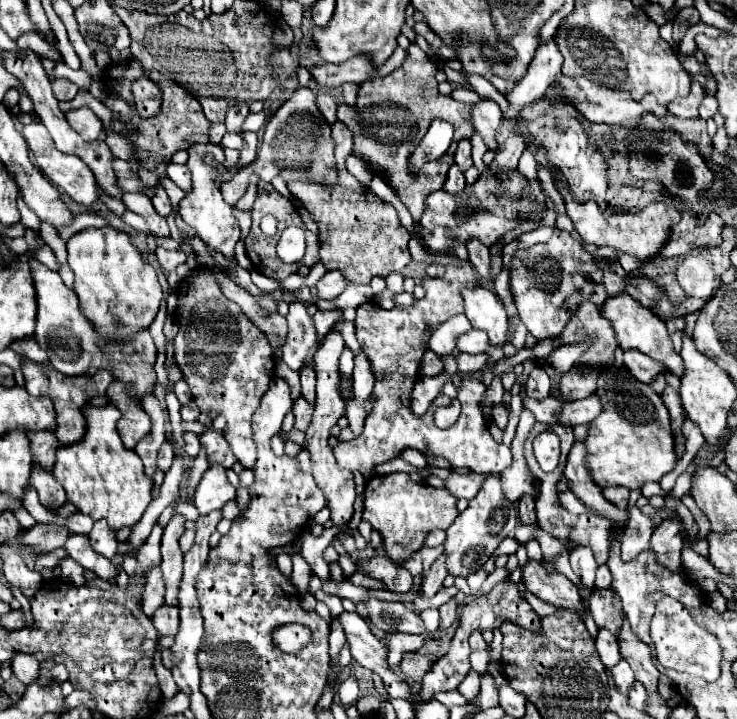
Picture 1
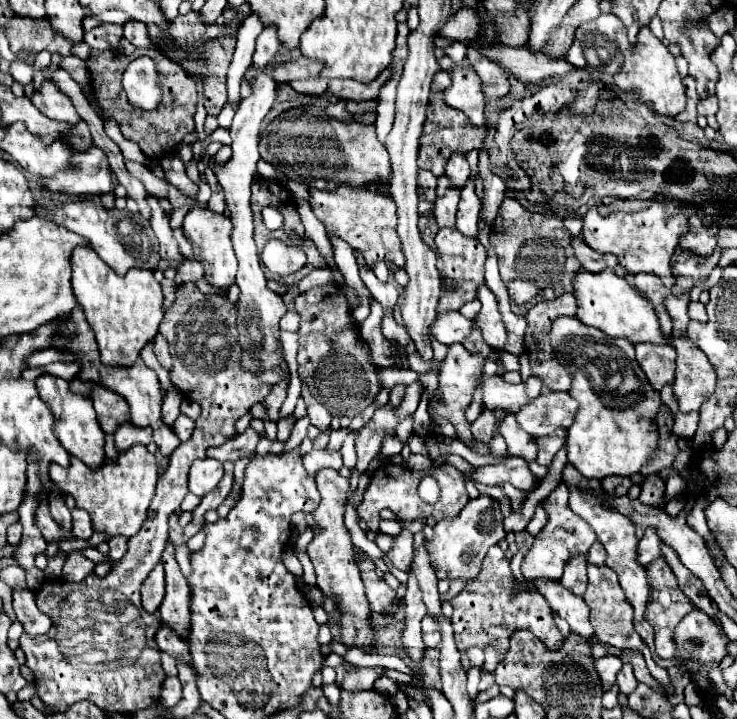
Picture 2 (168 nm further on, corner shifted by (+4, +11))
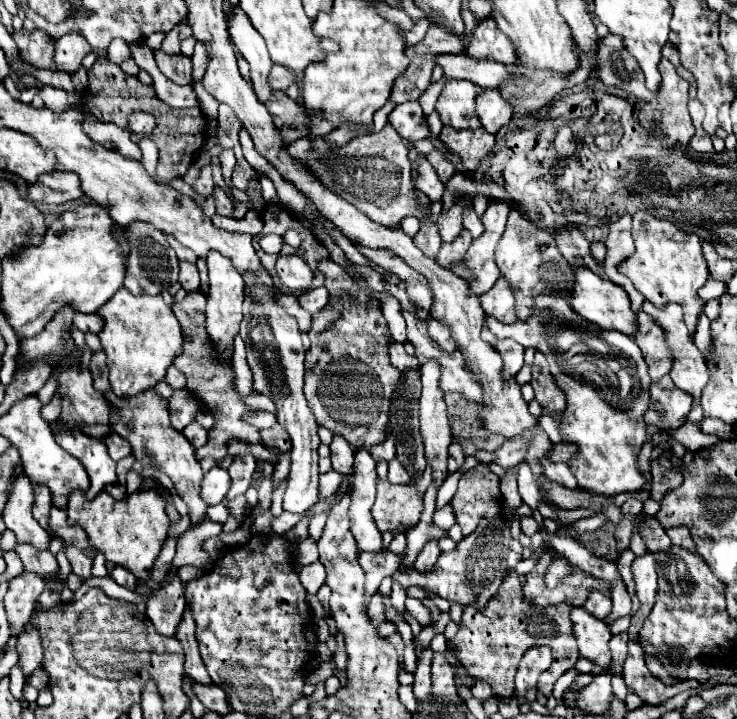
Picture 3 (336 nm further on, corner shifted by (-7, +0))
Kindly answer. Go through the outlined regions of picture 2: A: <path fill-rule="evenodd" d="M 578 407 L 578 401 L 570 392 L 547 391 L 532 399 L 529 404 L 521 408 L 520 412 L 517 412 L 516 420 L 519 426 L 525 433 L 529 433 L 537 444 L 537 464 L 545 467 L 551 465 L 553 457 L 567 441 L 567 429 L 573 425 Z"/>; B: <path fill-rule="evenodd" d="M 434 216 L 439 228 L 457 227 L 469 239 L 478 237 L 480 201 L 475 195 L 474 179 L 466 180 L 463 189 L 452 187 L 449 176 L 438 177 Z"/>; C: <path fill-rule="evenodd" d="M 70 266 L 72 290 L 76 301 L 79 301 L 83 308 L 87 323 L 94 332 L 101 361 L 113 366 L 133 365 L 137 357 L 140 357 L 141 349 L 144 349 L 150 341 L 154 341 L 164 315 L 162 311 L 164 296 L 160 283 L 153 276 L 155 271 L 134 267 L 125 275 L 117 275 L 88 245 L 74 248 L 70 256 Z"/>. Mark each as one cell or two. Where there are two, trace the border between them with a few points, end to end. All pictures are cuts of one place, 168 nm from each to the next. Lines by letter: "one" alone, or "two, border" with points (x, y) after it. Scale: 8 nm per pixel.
A: two, border (566, 429), (564, 427), (557, 427), (550, 433), (534, 439)
B: two, border (460, 189), (459, 201), (455, 212), (455, 226)
C: one

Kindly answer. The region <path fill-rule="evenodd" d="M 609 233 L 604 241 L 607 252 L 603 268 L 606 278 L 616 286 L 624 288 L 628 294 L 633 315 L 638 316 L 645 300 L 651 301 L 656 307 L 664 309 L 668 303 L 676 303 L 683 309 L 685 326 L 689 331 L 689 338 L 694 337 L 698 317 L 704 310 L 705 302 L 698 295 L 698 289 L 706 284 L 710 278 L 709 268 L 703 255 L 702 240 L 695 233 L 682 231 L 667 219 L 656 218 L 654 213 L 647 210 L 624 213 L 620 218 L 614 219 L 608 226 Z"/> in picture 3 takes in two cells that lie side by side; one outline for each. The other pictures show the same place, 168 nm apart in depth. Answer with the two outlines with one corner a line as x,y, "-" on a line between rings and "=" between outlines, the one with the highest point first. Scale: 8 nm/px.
647,210
633,212
631,235
635,245
631,258
620,263
619,273
632,280
634,287
656,307
664,309
668,303
676,303
683,309
685,326
689,338
694,337
698,317
704,310
705,302
698,295
698,289
710,278
709,268
703,255
702,240
695,233
682,231
667,219
656,218
=
626,212
609,224
609,233
606,241
603,242
607,249
603,268
609,281
624,288
628,294
633,315
637,317
645,302
644,295
634,287
631,279
628,279
623,273
619,273
620,263
631,258
635,251
631,223
633,223
633,214

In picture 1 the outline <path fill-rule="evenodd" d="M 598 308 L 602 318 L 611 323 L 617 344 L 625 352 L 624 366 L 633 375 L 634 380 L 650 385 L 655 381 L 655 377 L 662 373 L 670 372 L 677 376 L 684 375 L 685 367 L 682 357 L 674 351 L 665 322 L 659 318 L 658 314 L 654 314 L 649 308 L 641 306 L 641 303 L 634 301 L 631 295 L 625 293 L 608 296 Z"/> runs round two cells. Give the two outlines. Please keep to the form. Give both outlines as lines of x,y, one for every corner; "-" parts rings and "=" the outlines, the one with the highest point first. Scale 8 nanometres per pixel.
625,293
608,296
598,308
602,318
607,319
607,322
611,323
617,344
623,351
640,351
640,353
647,355
650,359
656,359
657,362
662,363
662,366
665,366
668,372
677,376
684,375
685,367
683,366
682,357
674,351
671,336
667,332
665,322
659,318
658,314
654,314
649,308
641,306
641,303
634,301
631,295
=
628,350
624,352
624,366
638,382
650,385
655,381
655,377
662,373
668,373
662,363
657,362
656,359
650,359
640,351

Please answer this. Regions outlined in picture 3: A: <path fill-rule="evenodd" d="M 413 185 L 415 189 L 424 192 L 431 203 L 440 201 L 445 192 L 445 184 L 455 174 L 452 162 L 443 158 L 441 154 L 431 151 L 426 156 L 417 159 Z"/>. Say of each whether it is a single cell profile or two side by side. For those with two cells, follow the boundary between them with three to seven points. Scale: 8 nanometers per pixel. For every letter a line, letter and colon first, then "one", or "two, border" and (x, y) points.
A: two, border (426, 156), (425, 158), (444, 184)

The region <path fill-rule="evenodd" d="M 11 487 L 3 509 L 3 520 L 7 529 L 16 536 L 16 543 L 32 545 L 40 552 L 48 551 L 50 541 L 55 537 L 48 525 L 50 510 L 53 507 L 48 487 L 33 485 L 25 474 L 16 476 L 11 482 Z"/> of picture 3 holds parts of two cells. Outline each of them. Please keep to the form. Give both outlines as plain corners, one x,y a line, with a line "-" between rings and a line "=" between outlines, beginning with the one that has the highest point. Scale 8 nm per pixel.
21,474
12,480
11,487
3,509
7,529
16,536
16,543
32,545
40,552
48,551
53,537
33,518
33,483
=
33,485
34,504
32,508
33,518
40,524
40,527
46,529
48,533
54,538
50,526
48,525
50,510
53,507
52,496
49,494
48,487
43,485

